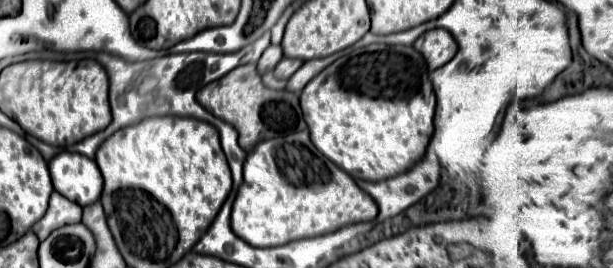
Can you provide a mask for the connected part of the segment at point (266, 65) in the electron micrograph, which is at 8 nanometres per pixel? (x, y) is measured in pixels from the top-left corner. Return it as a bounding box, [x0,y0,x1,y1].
[257,45,283,75]

